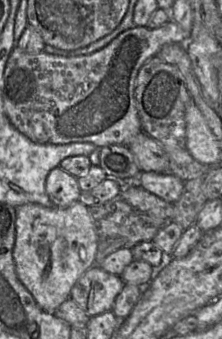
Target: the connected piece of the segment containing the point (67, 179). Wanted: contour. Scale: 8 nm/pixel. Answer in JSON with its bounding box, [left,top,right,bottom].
[45,166,82,207]

